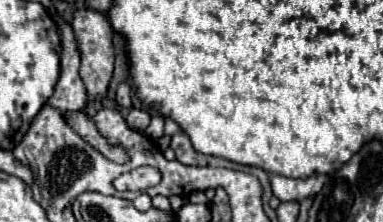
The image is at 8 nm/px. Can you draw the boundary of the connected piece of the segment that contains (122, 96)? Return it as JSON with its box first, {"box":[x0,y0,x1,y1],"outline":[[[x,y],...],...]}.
{"box":[117,82,131,108],"outline":[[[121,82],[119,88],[117,88],[117,102],[123,106],[123,108],[131,108],[131,84],[129,82]]]}

